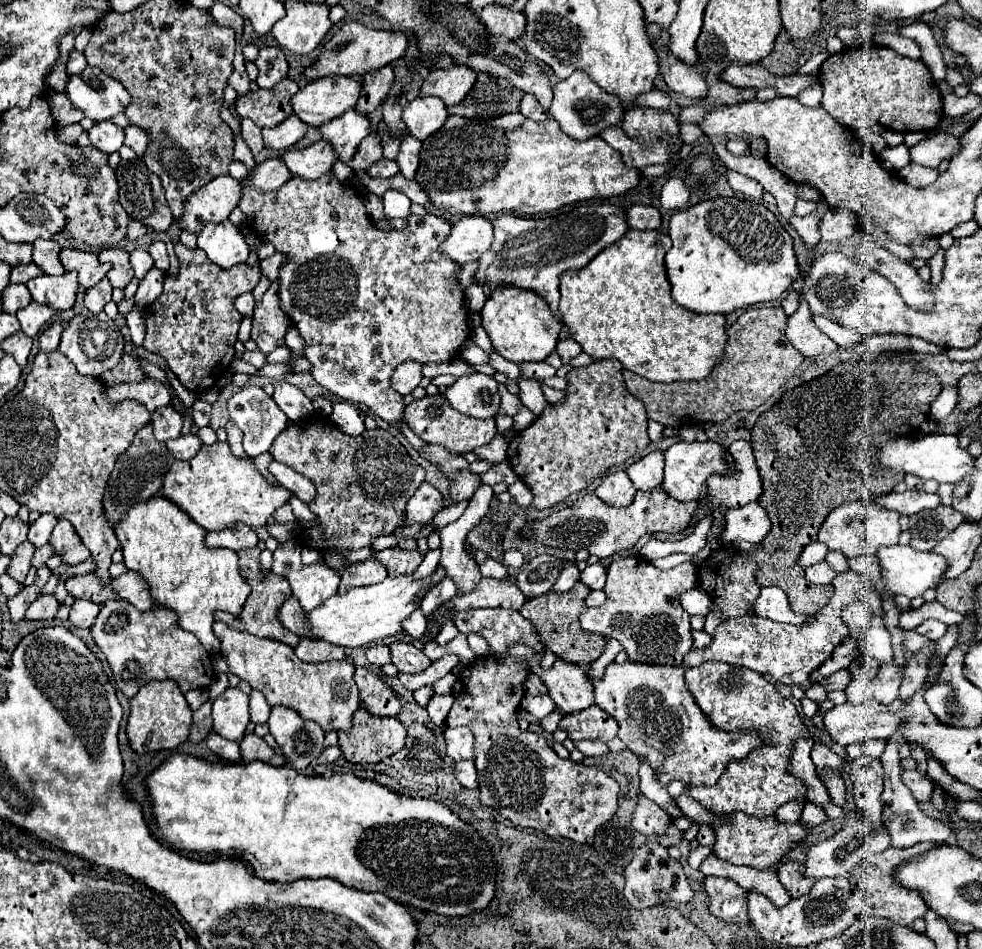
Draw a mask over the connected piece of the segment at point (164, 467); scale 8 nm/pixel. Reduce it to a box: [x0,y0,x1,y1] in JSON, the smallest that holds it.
[104,425,174,529]

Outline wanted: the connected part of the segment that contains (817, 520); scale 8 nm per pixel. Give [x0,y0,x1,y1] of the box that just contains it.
[750,353,942,615]

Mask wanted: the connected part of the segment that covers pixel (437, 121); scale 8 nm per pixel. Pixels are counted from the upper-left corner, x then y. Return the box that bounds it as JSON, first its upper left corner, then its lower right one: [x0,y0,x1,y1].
[402,97,448,141]

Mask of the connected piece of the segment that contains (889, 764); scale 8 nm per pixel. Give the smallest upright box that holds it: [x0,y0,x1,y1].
[880,735,952,847]

